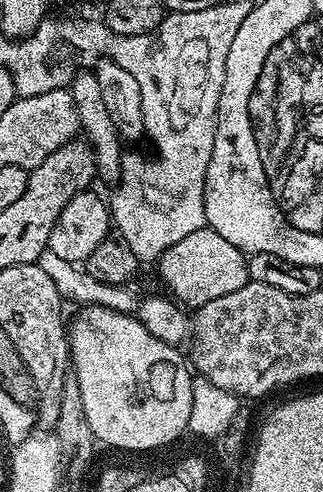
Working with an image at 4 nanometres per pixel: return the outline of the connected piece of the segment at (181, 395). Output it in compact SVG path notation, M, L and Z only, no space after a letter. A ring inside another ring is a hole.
M85 305L79 311L81 313L73 321L71 318L70 321L70 361L74 366L74 375L80 384L82 407L86 407L86 419L90 423L95 440L100 443L105 441L106 444L113 445L116 449L156 449L159 445L168 445L171 441L178 440L183 433L185 435L190 419L194 373L186 357L186 362L184 362L184 357L180 354L181 350L177 346L167 345L162 339L150 335L150 331L146 331L146 327L140 322L139 316L119 313L116 310L96 305Z

